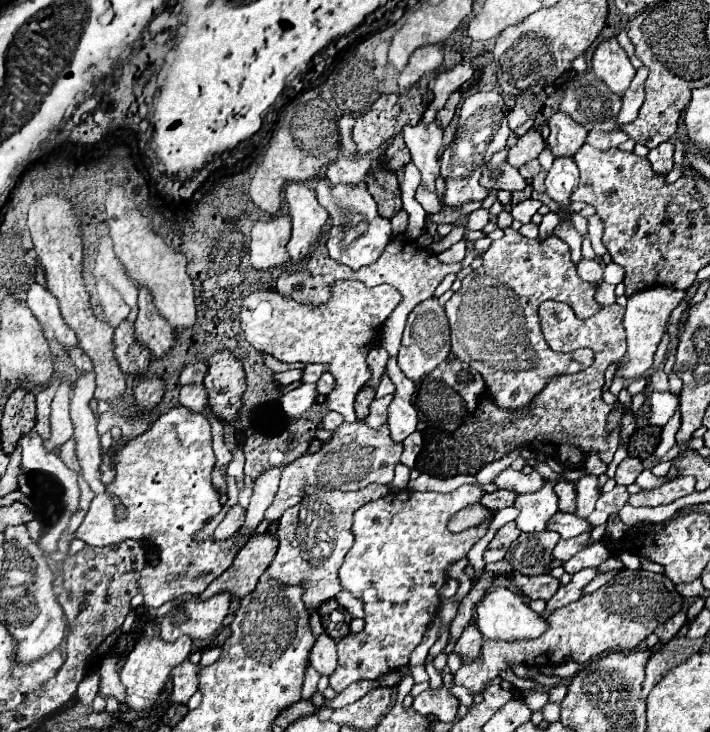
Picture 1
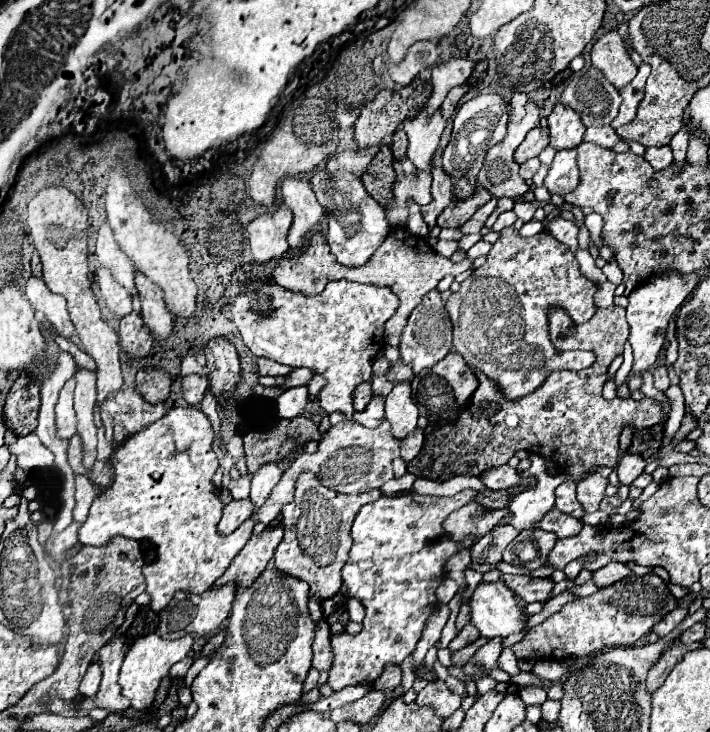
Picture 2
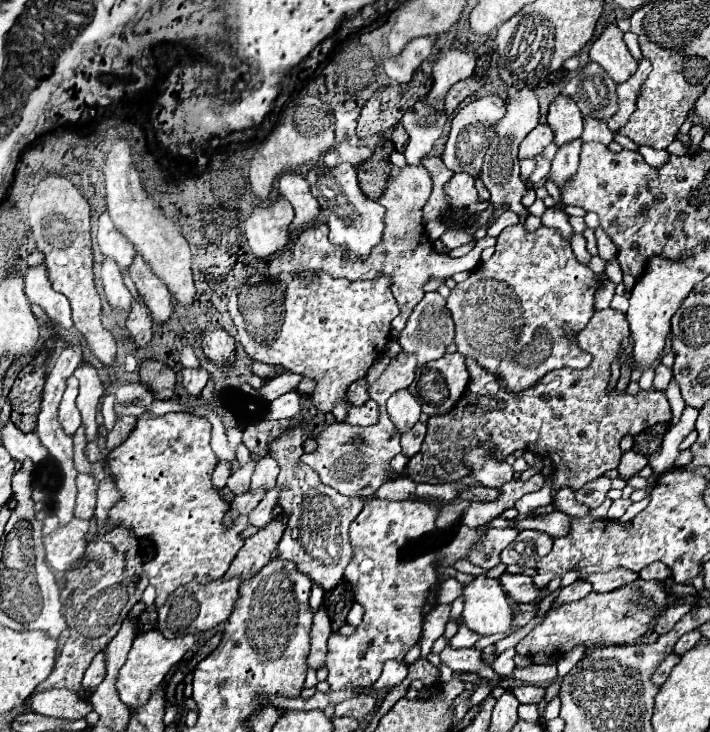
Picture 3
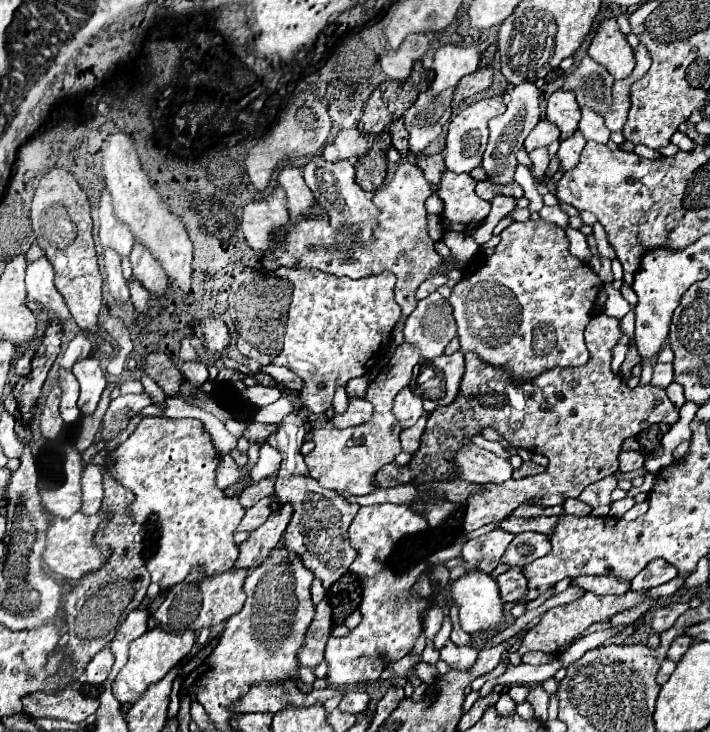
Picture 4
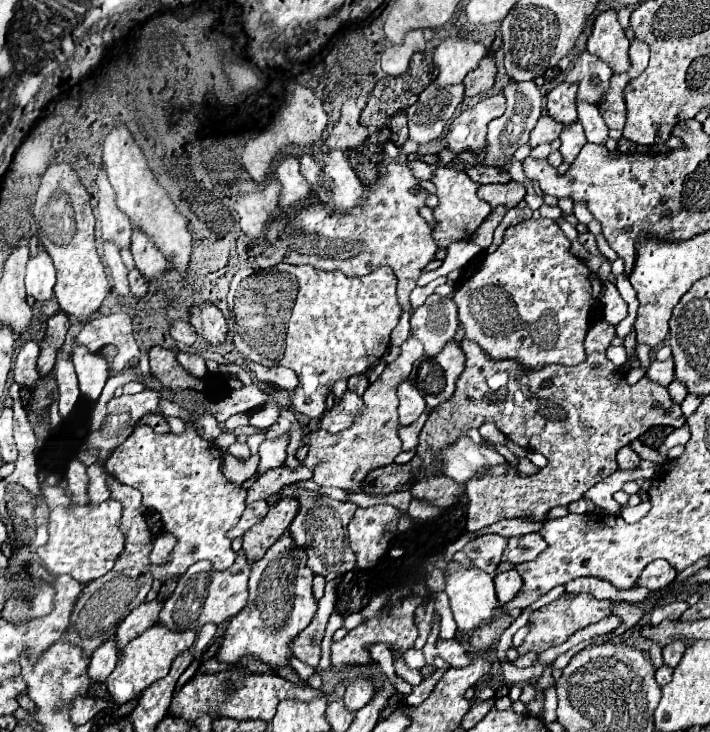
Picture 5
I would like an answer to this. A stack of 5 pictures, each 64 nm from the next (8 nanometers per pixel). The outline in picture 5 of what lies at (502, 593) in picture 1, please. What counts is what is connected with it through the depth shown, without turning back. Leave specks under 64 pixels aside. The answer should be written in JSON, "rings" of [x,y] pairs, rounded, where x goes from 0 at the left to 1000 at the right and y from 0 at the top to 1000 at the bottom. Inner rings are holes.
{"rings":[[[634,768],[634,773],[625,779],[625,784],[628,784],[628,811],[634,817],[634,831],[637,831],[637,839],[639,839],[645,858],[651,863],[662,866],[670,858],[676,858],[679,852],[687,852],[696,844],[693,842],[696,831],[701,828],[693,784],[685,784],[668,773],[651,776],[645,768]]]}

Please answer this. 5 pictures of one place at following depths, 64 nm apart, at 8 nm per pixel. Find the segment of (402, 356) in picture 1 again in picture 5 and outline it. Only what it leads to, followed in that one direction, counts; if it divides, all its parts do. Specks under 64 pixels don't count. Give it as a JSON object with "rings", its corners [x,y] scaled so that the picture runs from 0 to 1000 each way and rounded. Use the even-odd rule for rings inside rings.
{"rings":[[[606,402],[600,413],[580,426],[577,459],[597,470],[600,486],[614,486],[642,456],[642,415],[634,407]]]}

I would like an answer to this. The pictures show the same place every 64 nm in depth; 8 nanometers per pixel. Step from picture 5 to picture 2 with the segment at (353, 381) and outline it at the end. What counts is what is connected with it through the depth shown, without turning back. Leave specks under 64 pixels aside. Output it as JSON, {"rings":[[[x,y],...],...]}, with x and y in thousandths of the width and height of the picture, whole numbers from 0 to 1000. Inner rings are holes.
{"rings":[[[510,522],[504,530],[501,530],[501,536],[499,536],[499,560],[501,563],[510,563],[515,555],[518,555],[518,549],[521,549],[521,544],[524,544],[527,538],[524,538],[524,525],[521,522]]]}

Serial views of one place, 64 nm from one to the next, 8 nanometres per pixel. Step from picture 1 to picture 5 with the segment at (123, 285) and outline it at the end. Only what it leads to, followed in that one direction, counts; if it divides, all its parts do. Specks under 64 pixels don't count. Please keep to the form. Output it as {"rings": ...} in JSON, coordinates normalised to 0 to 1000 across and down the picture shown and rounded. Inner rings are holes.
{"rings":[[[146,232],[138,235],[135,249],[138,249],[138,290],[141,290],[141,306],[144,306],[144,328],[161,331],[166,339],[180,339],[183,322],[186,322],[186,306],[163,284],[161,260],[152,251]]]}

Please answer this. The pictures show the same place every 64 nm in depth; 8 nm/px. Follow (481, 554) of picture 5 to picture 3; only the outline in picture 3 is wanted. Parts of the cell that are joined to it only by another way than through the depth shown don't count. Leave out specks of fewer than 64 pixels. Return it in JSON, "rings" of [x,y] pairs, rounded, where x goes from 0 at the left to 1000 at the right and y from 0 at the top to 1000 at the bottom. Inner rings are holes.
{"rings":[[[690,721],[685,732],[668,749],[662,749],[659,765],[670,773],[690,779],[699,770],[704,770],[704,754],[718,740],[724,740],[727,732],[730,732],[727,721]]]}

